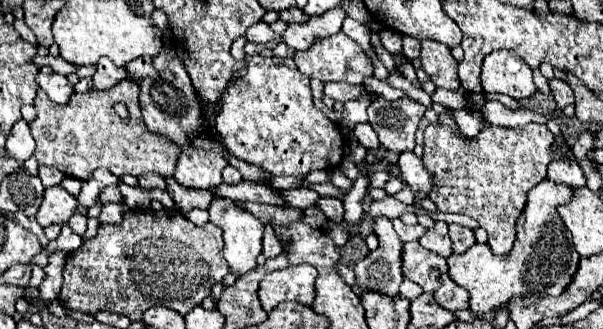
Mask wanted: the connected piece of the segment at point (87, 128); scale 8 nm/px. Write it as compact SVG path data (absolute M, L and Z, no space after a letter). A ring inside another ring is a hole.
M122 81L122 83L118 83L118 87L112 87L112 89L104 89L104 91L92 89L88 93L74 93L68 103L56 105L54 101L48 99L48 95L42 89L38 89L38 95L34 101L38 117L30 123L30 131L32 131L32 137L36 141L34 157L42 165L52 165L58 171L62 171L64 175L70 175L70 177L76 177L82 181L86 181L100 167L106 167L110 173L114 173L118 177L122 177L126 173L138 177L140 173L148 173L148 171L160 173L166 177L174 175L174 167L178 163L178 151L182 151L182 149L174 143L168 143L166 139L162 139L158 135L152 135L146 129L146 123L144 123L142 113L140 113L138 95L140 95L140 87L134 81ZM116 103L124 103L128 107L126 119L122 119L114 111Z

